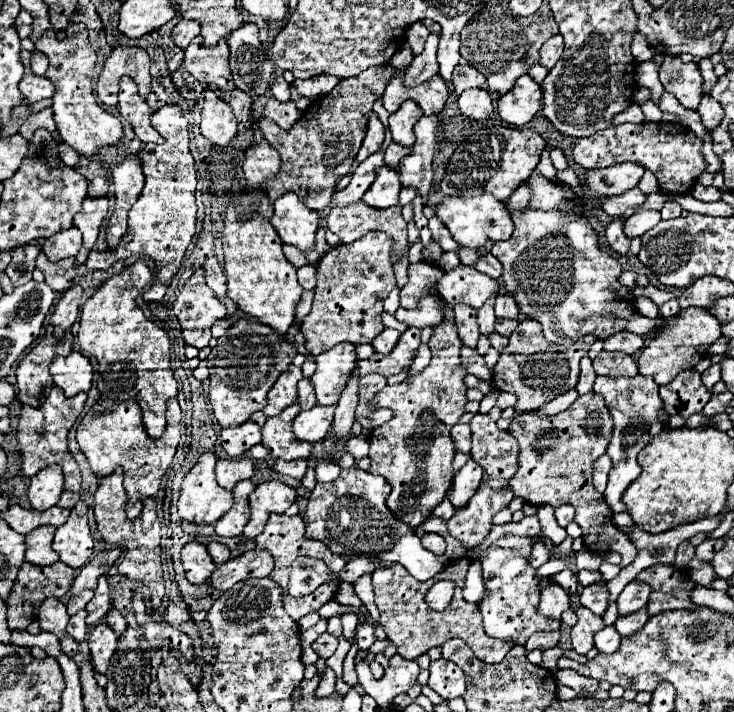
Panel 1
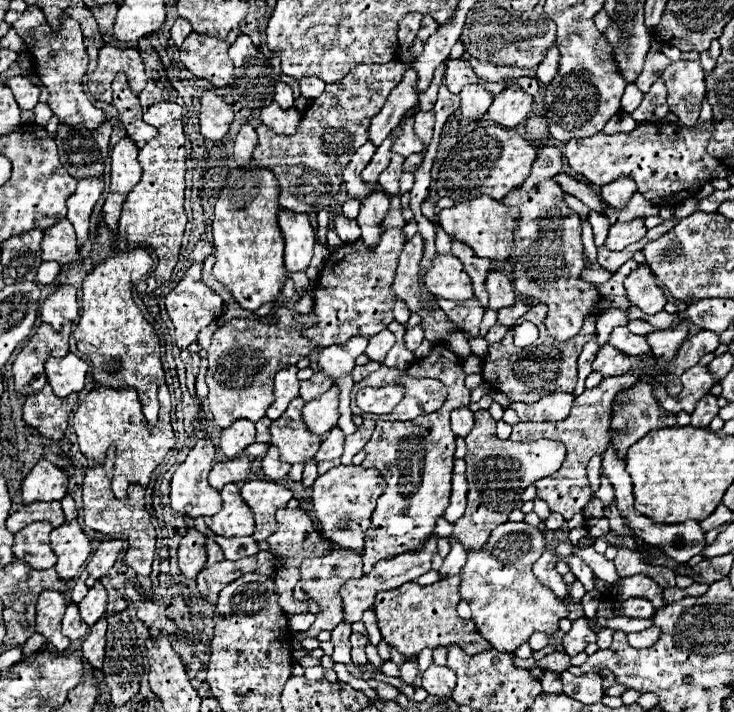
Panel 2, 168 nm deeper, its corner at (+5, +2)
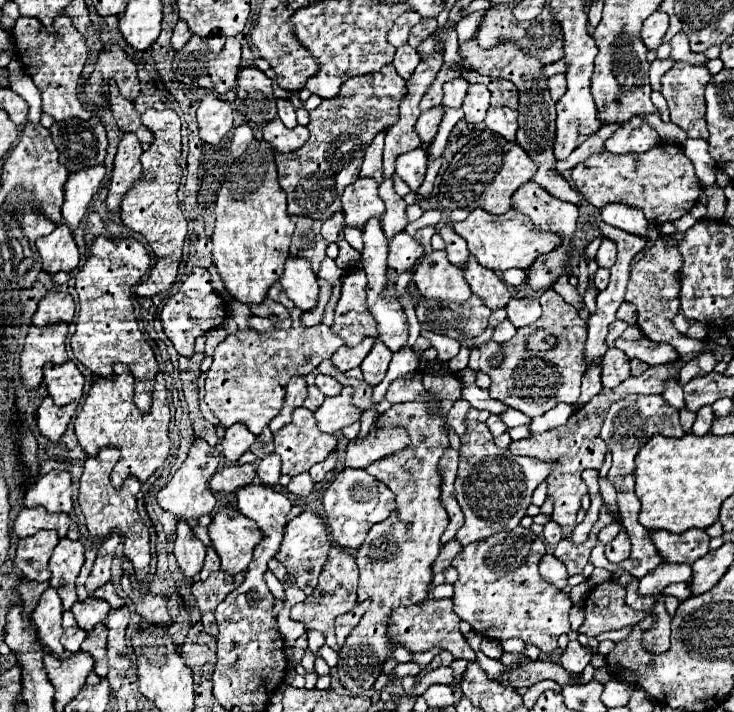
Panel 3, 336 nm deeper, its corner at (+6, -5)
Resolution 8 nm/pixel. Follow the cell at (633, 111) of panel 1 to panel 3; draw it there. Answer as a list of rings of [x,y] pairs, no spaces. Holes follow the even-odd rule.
[[[632,116],[628,122],[620,124],[616,132],[606,140],[606,150],[612,154],[648,152],[662,140],[658,132],[644,120],[644,116]]]

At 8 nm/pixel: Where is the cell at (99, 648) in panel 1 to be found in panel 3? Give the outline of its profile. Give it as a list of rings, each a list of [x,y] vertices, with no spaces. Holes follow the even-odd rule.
[[[98,624],[84,640],[82,644],[82,650],[92,654],[96,664],[94,664],[94,670],[98,676],[105,678],[108,674],[108,664],[107,664],[107,637],[108,630],[104,624]]]

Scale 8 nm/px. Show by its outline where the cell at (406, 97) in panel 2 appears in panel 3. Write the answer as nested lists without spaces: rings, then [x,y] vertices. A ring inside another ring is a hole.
[[[384,132],[376,136],[376,140],[368,146],[364,164],[360,170],[360,178],[374,178],[378,184],[382,184],[382,146],[384,146]]]

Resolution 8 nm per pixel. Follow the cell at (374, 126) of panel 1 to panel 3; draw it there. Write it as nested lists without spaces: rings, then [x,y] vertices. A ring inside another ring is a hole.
[[[356,180],[352,188],[346,188],[342,194],[344,206],[344,224],[364,230],[364,224],[370,218],[380,218],[386,208],[378,196],[378,184],[374,180]]]

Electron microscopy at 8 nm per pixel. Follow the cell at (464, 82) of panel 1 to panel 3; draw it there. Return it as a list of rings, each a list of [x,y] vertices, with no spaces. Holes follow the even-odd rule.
[[[464,78],[446,82],[446,84],[444,84],[444,100],[442,100],[442,104],[448,106],[448,108],[460,108],[460,106],[462,106],[462,100],[464,100],[464,96],[466,96],[468,86],[470,86],[470,84],[468,84]]]

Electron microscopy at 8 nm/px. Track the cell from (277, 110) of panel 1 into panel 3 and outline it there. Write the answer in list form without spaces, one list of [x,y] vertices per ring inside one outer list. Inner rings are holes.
[[[280,118],[264,124],[262,134],[264,134],[264,140],[272,140],[272,146],[276,148],[276,152],[294,152],[300,146],[304,146],[308,136],[310,136],[304,126],[296,126],[296,128],[288,130],[280,122]]]

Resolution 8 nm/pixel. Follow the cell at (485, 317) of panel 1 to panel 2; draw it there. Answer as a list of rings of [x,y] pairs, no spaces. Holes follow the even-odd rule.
[[[453,241],[451,253],[455,257],[459,257],[459,261],[465,265],[465,271],[469,273],[471,281],[473,281],[473,289],[475,289],[475,297],[481,301],[483,307],[487,307],[489,303],[489,293],[485,289],[485,281],[487,281],[487,273],[491,269],[491,261],[477,257],[469,247],[465,245],[457,245],[457,241]]]

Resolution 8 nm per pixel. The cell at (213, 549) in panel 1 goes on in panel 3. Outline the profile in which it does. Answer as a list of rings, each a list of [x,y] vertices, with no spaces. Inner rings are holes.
[[[208,546],[206,562],[204,562],[204,566],[202,566],[202,570],[200,570],[198,578],[200,578],[200,580],[206,580],[206,576],[208,576],[210,572],[216,572],[216,570],[220,570],[220,558],[218,558],[216,550],[214,550],[212,546]]]

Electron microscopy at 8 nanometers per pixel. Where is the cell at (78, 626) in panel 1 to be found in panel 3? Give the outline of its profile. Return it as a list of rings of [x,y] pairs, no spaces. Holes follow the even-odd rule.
[[[64,612],[62,628],[64,628],[64,634],[62,634],[62,646],[64,646],[68,652],[72,652],[72,654],[80,652],[80,644],[84,642],[86,632],[84,632],[82,628],[78,628],[78,624],[76,624],[76,620],[74,620],[74,616],[72,616],[70,612]]]

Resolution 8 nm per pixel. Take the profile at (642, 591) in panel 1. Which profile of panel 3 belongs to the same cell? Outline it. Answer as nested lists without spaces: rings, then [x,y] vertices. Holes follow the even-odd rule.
[[[662,562],[660,566],[656,566],[652,572],[648,572],[640,580],[640,594],[658,596],[666,586],[670,586],[674,582],[688,582],[690,576],[692,576],[690,564],[668,564],[668,562]]]

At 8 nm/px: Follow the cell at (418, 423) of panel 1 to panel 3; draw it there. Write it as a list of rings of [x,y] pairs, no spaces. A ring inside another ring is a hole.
[[[424,374],[424,390],[432,396],[432,400],[438,402],[440,406],[440,414],[432,414],[428,412],[428,402],[424,398],[416,398],[414,402],[408,404],[394,404],[388,411],[380,415],[382,420],[377,420],[373,424],[373,428],[378,426],[404,426],[412,438],[412,444],[404,450],[398,452],[396,456],[388,456],[388,460],[380,460],[372,466],[366,468],[368,474],[372,474],[374,478],[378,478],[380,482],[384,482],[394,494],[396,494],[396,502],[398,502],[398,510],[392,512],[392,516],[380,524],[374,524],[364,540],[364,544],[358,548],[356,554],[356,564],[358,564],[358,572],[360,572],[360,586],[358,586],[358,602],[362,600],[370,600],[370,608],[366,610],[366,614],[362,616],[360,624],[348,634],[348,638],[344,640],[344,646],[340,650],[340,660],[338,660],[338,678],[340,684],[350,690],[350,694],[362,694],[364,690],[370,690],[376,682],[376,678],[380,676],[380,668],[386,662],[388,654],[390,654],[390,646],[394,646],[394,642],[388,638],[388,624],[390,624],[390,612],[398,606],[414,606],[414,604],[422,604],[428,598],[428,586],[432,582],[432,564],[440,554],[440,536],[444,532],[444,528],[448,526],[448,514],[444,512],[444,506],[440,504],[440,474],[438,474],[438,462],[440,456],[444,454],[444,448],[448,446],[448,436],[444,430],[444,420],[446,420],[446,412],[452,408],[452,404],[460,398],[460,380],[456,376],[430,376]]]

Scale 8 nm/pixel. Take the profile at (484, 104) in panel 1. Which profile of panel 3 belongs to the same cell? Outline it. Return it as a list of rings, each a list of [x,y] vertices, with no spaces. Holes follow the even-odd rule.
[[[470,84],[468,94],[464,98],[464,104],[462,104],[466,120],[470,124],[482,122],[488,108],[490,108],[490,92],[488,92],[488,88],[484,84]]]

